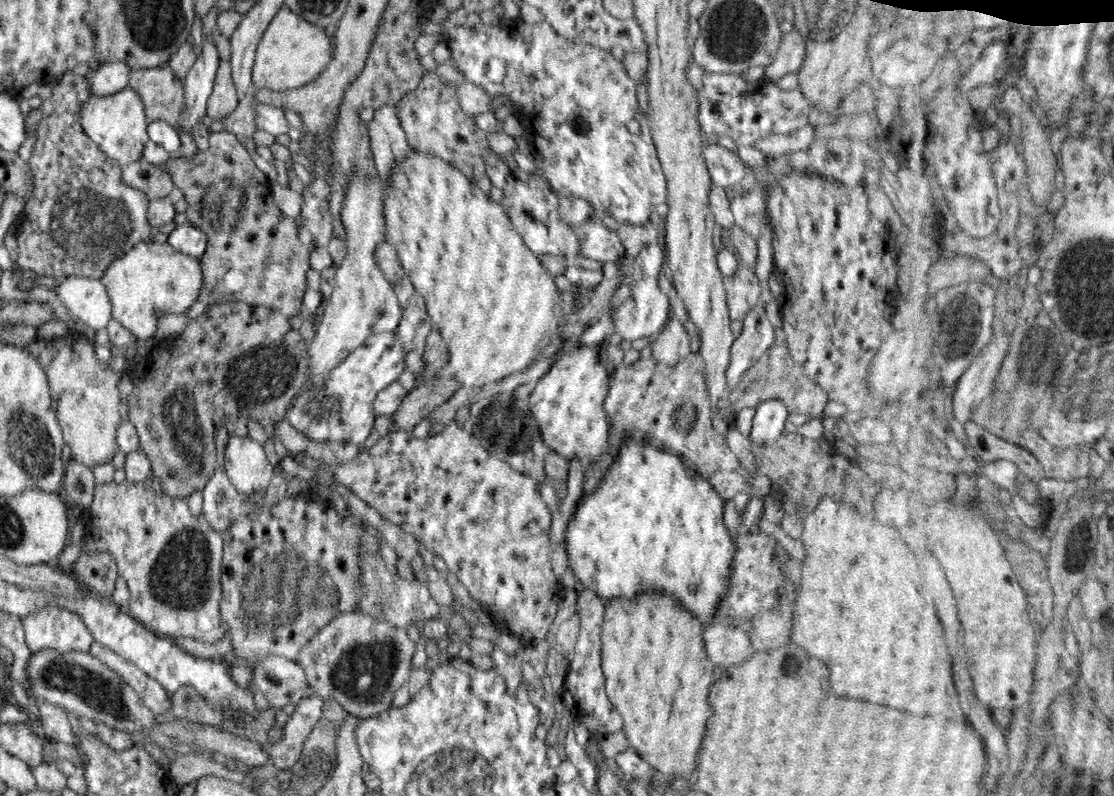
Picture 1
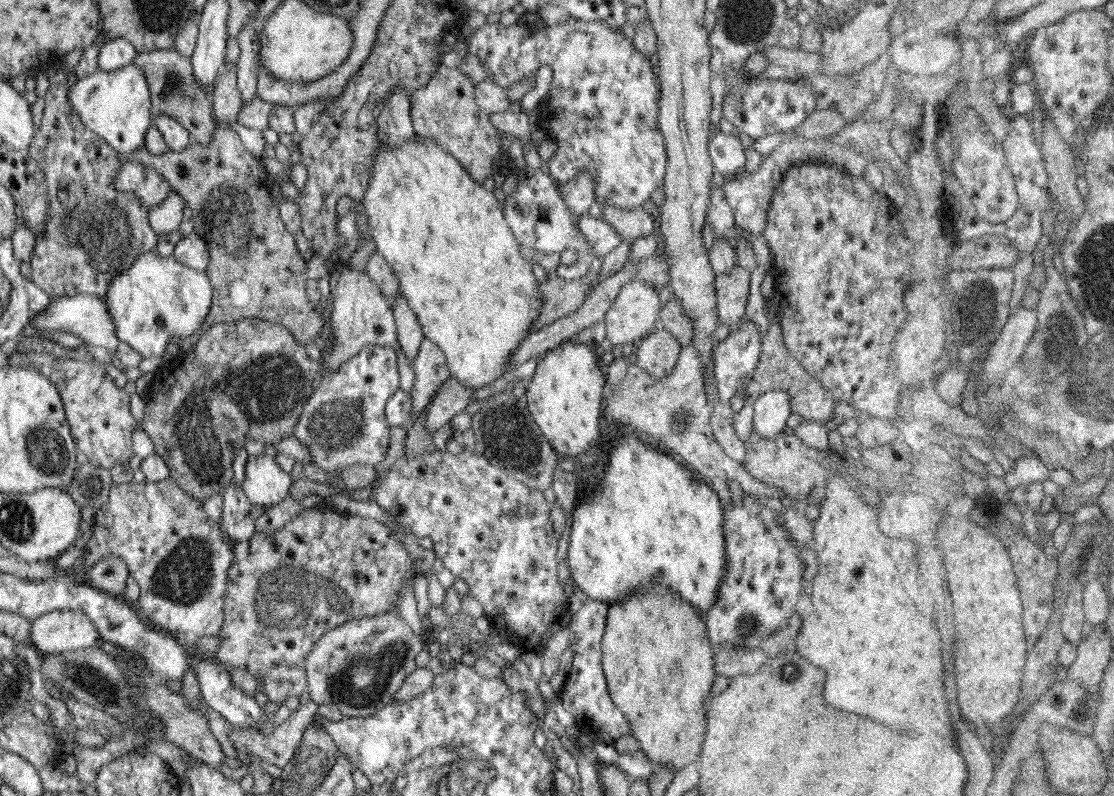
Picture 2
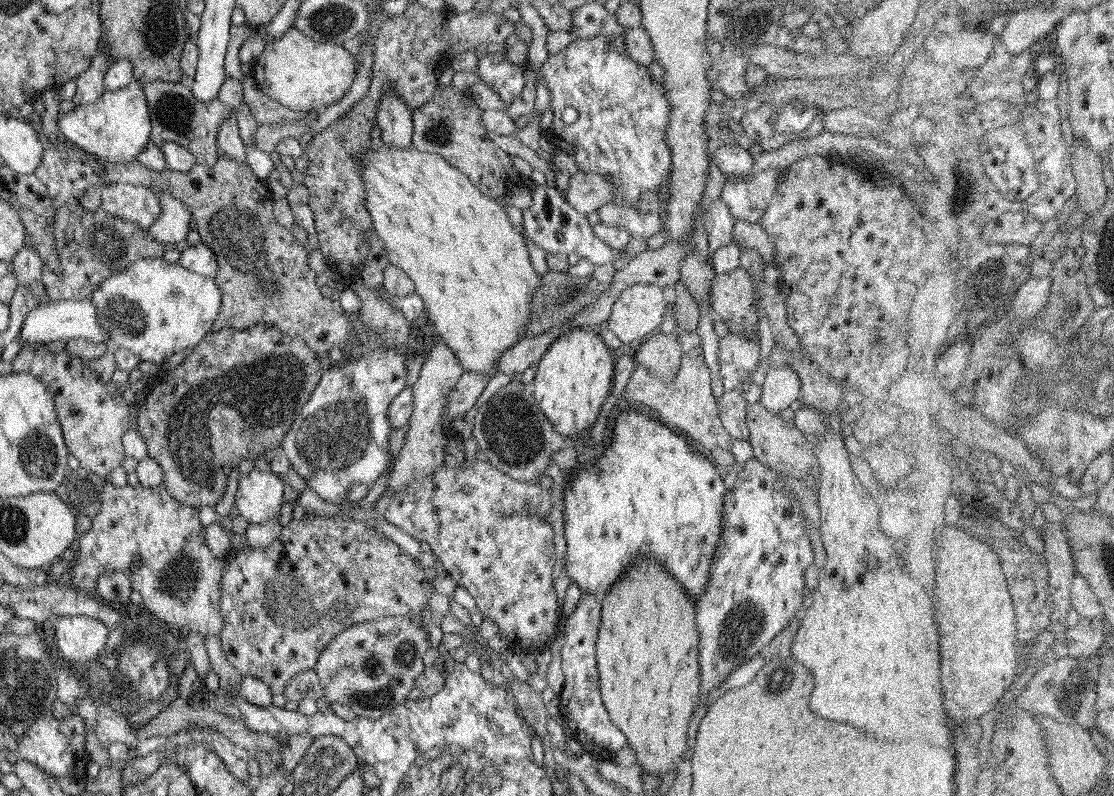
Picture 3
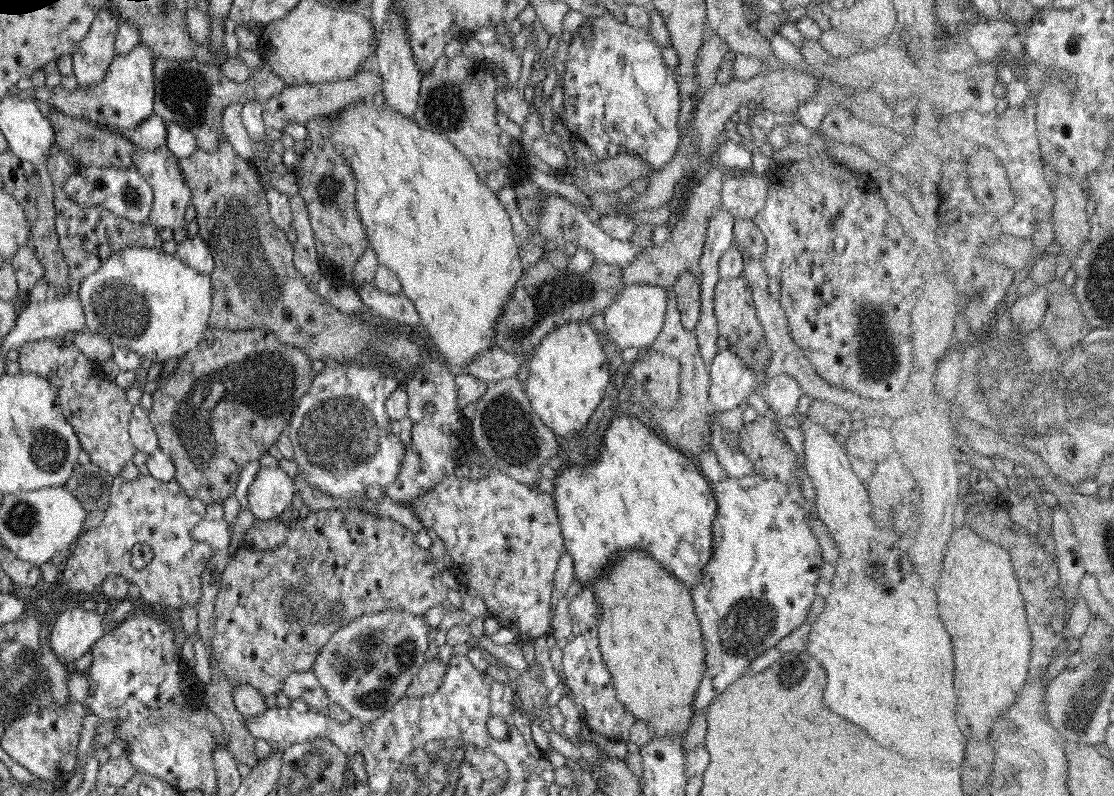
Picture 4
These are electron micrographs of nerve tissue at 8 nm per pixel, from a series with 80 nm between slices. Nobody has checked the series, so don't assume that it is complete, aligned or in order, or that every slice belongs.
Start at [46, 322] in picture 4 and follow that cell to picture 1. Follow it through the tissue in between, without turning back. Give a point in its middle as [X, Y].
[85, 296]

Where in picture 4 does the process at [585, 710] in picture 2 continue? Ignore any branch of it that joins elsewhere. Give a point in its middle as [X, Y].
[586, 674]

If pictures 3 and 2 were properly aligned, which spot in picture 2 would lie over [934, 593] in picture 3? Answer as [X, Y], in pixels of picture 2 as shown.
[943, 595]

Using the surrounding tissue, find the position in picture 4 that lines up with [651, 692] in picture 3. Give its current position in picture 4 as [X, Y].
[659, 676]

